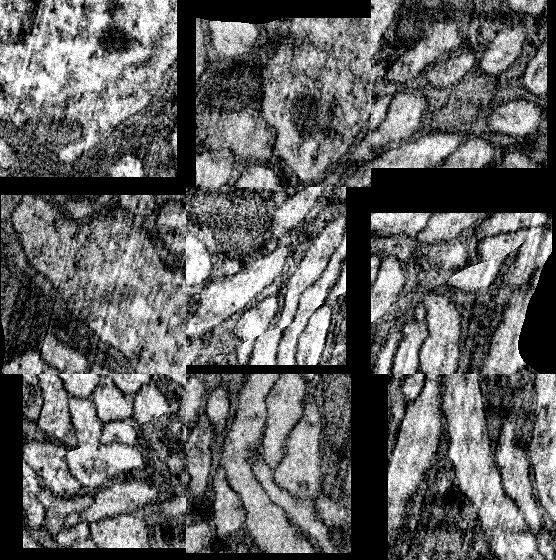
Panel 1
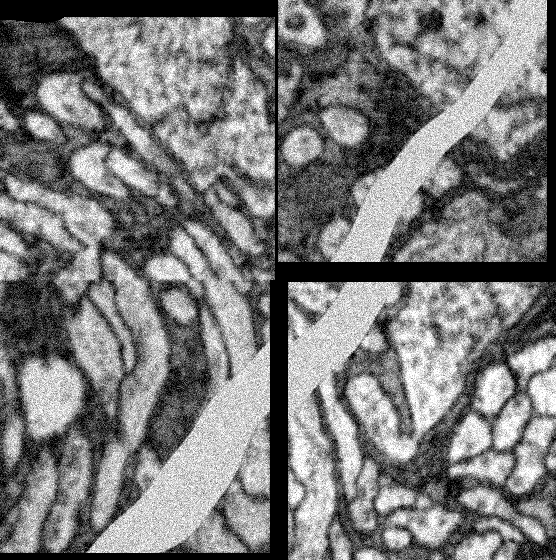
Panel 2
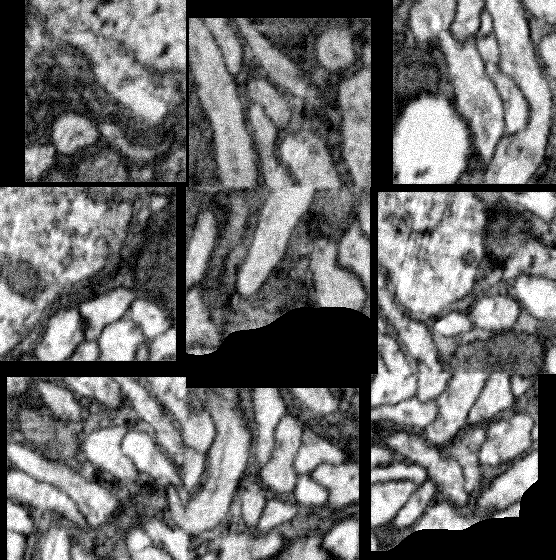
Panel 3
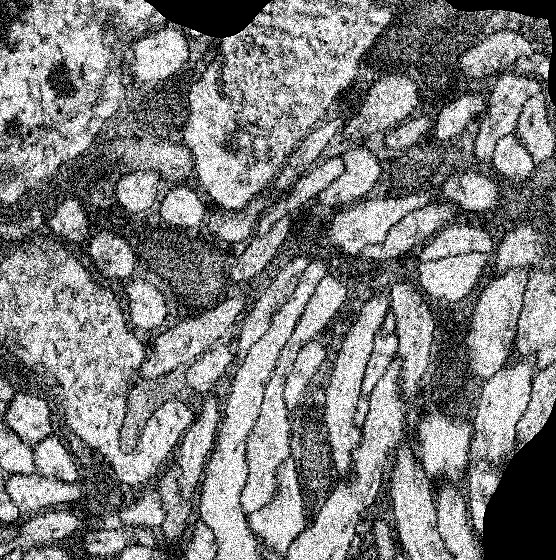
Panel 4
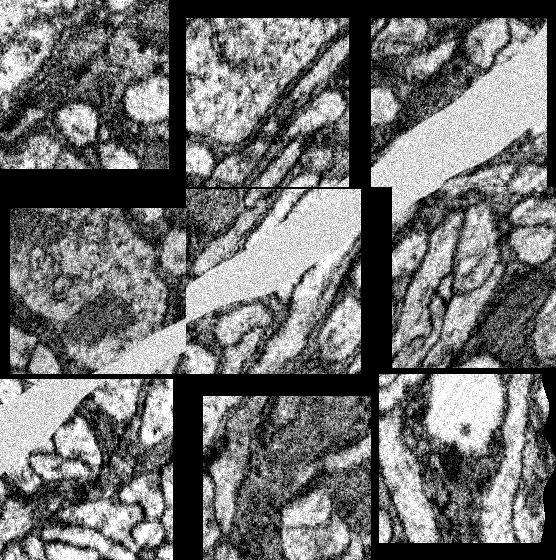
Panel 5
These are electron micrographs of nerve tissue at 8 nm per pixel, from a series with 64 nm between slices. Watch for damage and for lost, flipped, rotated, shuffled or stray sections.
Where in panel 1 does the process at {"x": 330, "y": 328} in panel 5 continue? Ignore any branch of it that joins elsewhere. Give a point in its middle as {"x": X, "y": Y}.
{"x": 309, "y": 346}

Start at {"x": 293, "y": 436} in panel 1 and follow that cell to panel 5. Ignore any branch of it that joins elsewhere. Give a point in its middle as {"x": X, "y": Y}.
{"x": 301, "y": 547}

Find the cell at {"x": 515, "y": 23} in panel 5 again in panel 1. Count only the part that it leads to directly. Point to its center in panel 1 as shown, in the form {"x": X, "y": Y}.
{"x": 535, "y": 81}

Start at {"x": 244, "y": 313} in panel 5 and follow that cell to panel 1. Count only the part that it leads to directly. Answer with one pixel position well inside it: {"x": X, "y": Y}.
{"x": 252, "y": 325}

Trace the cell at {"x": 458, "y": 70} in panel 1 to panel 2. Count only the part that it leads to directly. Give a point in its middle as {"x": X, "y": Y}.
{"x": 41, "y": 127}

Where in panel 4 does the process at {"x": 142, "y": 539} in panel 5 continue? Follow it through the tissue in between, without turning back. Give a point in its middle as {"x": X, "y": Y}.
{"x": 132, "y": 557}

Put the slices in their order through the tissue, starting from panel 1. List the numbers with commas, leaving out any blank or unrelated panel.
1, 4, 2, 3, 5

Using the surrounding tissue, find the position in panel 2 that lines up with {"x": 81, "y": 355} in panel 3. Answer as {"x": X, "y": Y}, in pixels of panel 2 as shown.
{"x": 511, "y": 408}

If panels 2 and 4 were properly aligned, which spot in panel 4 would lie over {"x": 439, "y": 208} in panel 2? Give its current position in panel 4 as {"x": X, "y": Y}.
{"x": 75, "y": 249}

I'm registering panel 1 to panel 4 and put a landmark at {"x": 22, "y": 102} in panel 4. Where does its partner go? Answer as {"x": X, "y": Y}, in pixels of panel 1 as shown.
{"x": 77, "y": 58}

